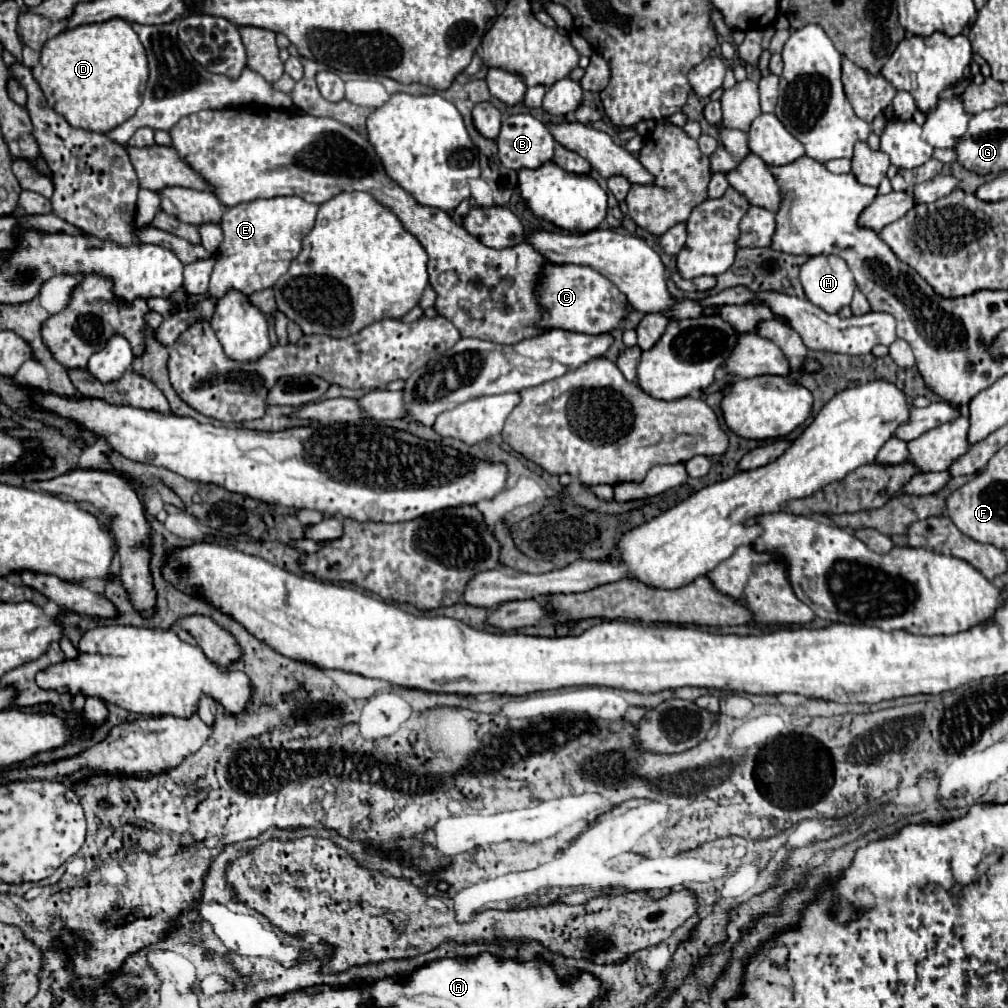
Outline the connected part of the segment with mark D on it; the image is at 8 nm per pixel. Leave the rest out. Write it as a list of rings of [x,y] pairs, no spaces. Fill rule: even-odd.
[[[124,19],[80,25],[48,39],[40,61],[32,67],[48,105],[72,127],[108,133],[136,113],[148,81],[146,51],[132,25]]]

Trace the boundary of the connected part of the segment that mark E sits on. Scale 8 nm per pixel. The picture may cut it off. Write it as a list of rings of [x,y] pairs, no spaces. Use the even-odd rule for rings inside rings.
[[[272,197],[240,203],[222,217],[224,243],[216,251],[216,265],[210,279],[210,295],[222,297],[230,287],[252,295],[272,287],[278,277],[288,273],[292,259],[302,251],[304,237],[312,231],[318,207],[300,197]]]

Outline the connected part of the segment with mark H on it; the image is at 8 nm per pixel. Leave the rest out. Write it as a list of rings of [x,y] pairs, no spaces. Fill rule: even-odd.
[[[836,255],[810,257],[800,267],[800,279],[808,301],[826,313],[838,313],[840,307],[850,305],[856,289],[852,271],[846,261]]]

